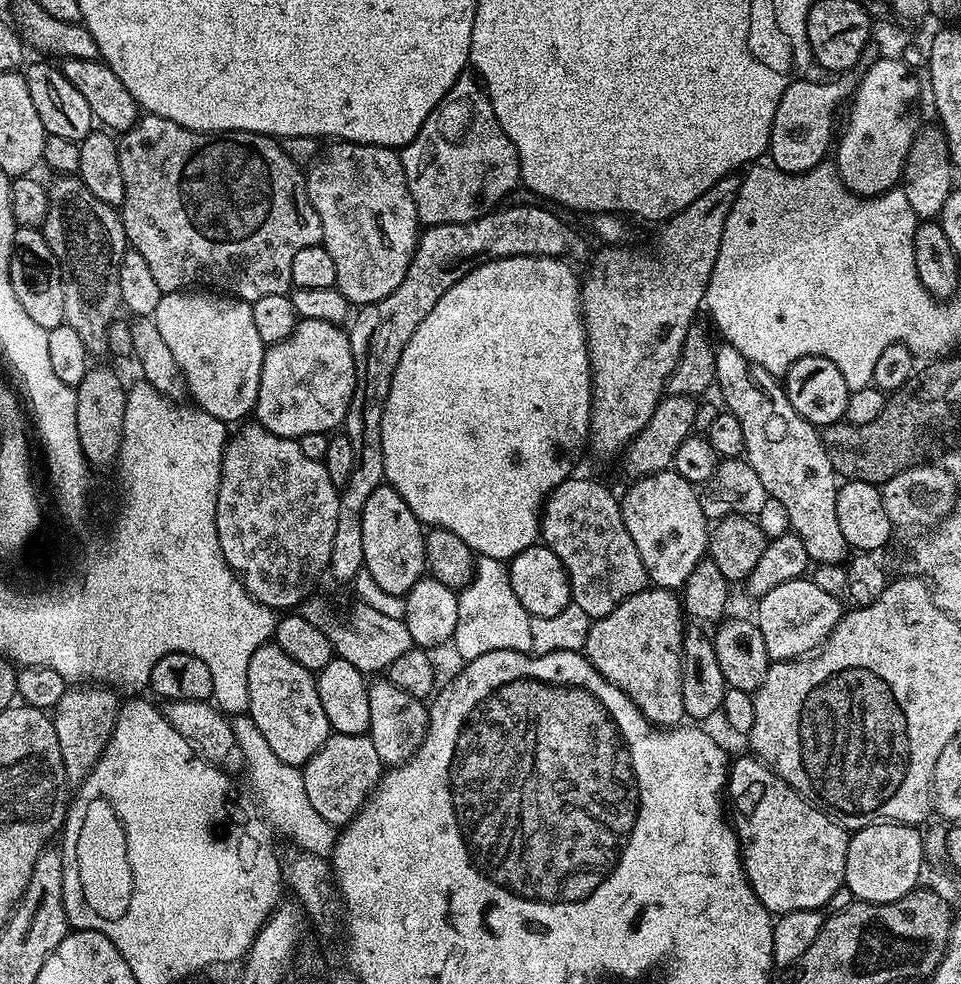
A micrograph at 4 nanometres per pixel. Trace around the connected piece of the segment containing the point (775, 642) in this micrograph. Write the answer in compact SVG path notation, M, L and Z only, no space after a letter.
M810 578L782 582L770 594L755 601L756 619L769 661L798 660L815 653L827 641L842 615L841 601L834 594L826 594Z

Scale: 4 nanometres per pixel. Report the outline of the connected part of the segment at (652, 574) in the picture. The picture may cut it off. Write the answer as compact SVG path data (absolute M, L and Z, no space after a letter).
M675 470L655 472L633 479L631 483L624 496L622 492L620 513L622 522L626 522L626 530L630 530L630 538L634 538L634 546L638 546L638 554L642 554L649 581L658 588L683 589L694 566L705 559L708 551L710 518L704 513L701 493L696 493L699 492L697 485L686 482L686 478L679 476Z

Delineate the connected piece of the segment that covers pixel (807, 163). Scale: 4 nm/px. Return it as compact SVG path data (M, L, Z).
M855 68L839 73L837 78L830 78L828 82L793 79L779 99L777 113L774 114L768 151L771 163L786 173L798 174L808 172L823 163L827 150L829 153L832 146L833 114L842 101L846 99L846 102L853 97L861 75L861 71Z

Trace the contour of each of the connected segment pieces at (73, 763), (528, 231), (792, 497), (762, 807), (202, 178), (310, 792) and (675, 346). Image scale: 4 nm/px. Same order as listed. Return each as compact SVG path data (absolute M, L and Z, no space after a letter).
M95 682L83 686L68 686L57 702L52 716L52 725L58 734L58 750L62 750L64 778L69 785L79 786L104 753L110 734L116 725L116 713L121 701L116 700L117 693L111 687Z
M524 204L498 211L491 210L464 224L425 227L419 233L412 265L406 270L406 278L402 278L398 290L378 302L363 305L351 317L347 333L353 352L356 385L342 428L350 438L350 446L354 446L354 470L350 470L348 485L339 489L338 527L334 530L330 565L330 576L336 580L352 582L360 568L364 567L362 510L366 506L366 498L370 498L379 484L385 483L380 426L386 394L390 394L390 382L394 378L398 358L402 358L402 350L406 350L406 342L410 342L410 334L414 334L422 318L434 310L434 302L438 302L438 298L442 298L454 282L463 278L480 261L504 260L508 256L577 256L580 260L589 259L587 242L562 217L544 208L527 208Z
M731 343L722 344L716 348L716 384L722 392L725 402L723 405L727 411L734 413L735 417L742 422L744 459L761 479L769 499L784 505L786 514L790 517L790 530L802 538L809 559L816 564L844 564L849 557L850 549L838 523L838 477L833 469L833 463L830 462L828 449L824 445L819 429L806 422L794 410L787 392L777 377L763 370L757 363L750 362Z
M755 755L740 756L731 761L728 770L728 783L726 785L726 796L730 801L730 823L736 833L736 839L740 841L740 858L744 866L744 873L748 876L748 881L752 883L752 889L756 891L758 902L767 912L773 914L783 914L794 910L810 910L811 908L823 909L834 898L834 894L839 888L844 887L844 871L846 870L846 850L848 849L849 833L845 827L825 811L821 811L816 805L805 800L799 795L783 778L776 776L776 773Z
M144 114L134 127L119 133L116 149L124 187L124 202L118 208L120 221L124 224L124 239L131 251L142 254L161 293L179 292L189 286L203 286L249 302L266 298L269 294L285 294L292 288L290 265L294 263L294 254L298 254L298 250L306 250L306 246L319 244L324 239L322 222L308 197L305 173L301 165L295 164L287 156L279 139L264 136L261 132L195 132L186 126L178 126L178 122L170 122L170 118Z
M332 732L326 742L302 765L307 797L322 818L333 826L346 826L360 812L382 775L378 750L367 734Z
M736 174L724 176L710 190L706 190L706 194L702 194L694 202L690 202L688 208L683 208L681 212L676 213L671 220L663 225L664 228L656 236L656 245L652 248L652 256L648 252L635 252L632 248L624 248L628 246L604 246L601 252L591 257L590 263L587 265L588 277L583 277L580 286L580 310L584 317L584 331L588 337L588 357L592 363L592 417L590 418L590 448L596 451L600 456L612 456L623 453L629 442L640 433L642 426L646 426L646 422L650 422L650 414L654 414L654 410L658 406L658 402L664 399L668 386L668 379L672 377L672 371L676 369L678 358L682 354L682 346L686 342L688 332L694 327L692 320L696 316L696 311L701 311L702 301L704 299L704 289L708 287L708 279L712 273L714 262L718 258L718 250L722 242L722 230L726 226L726 218L730 214L730 210L734 206L734 202L738 198L738 190L740 189L741 177Z

